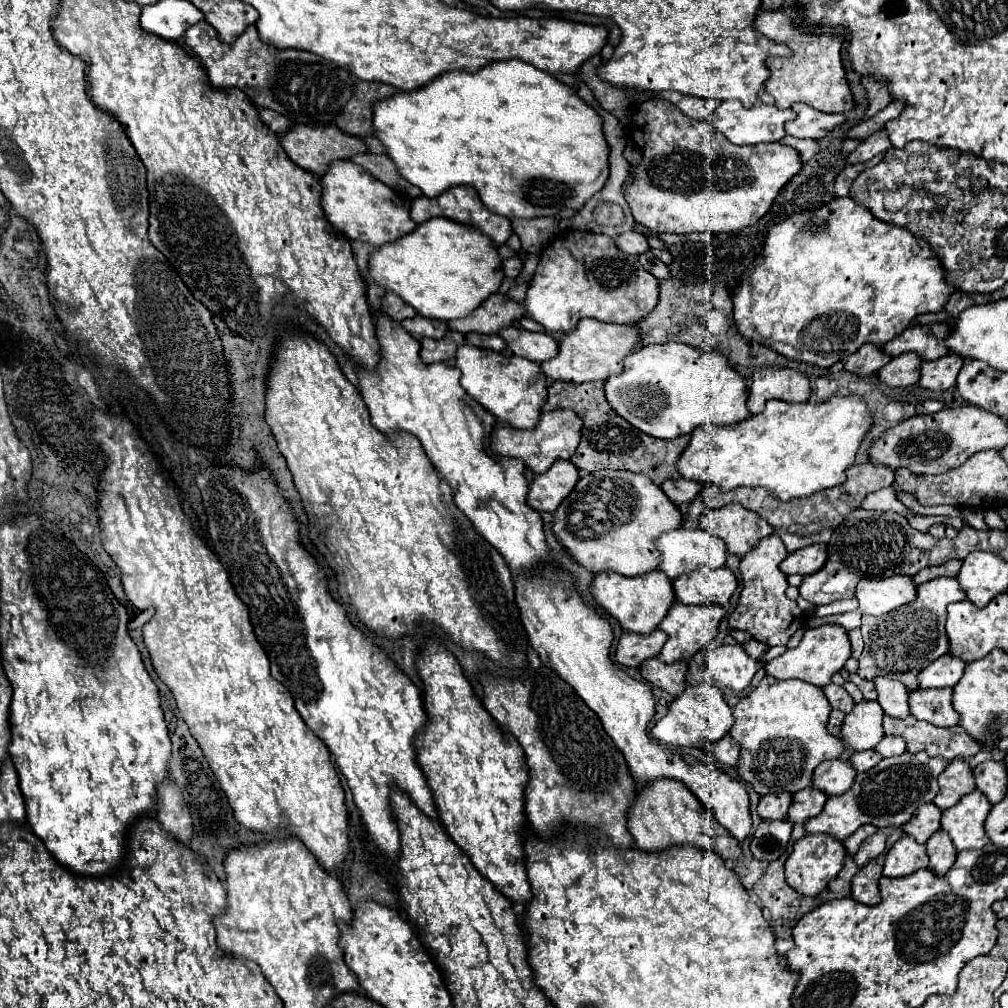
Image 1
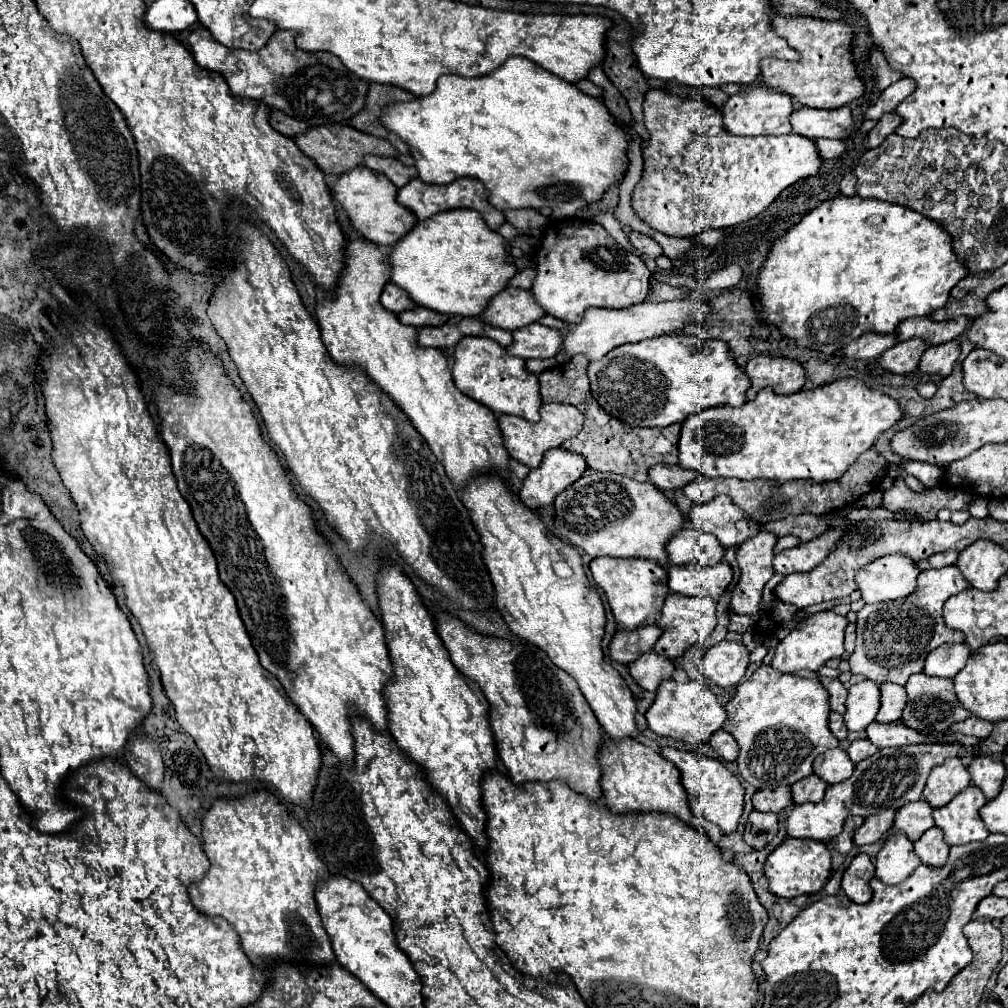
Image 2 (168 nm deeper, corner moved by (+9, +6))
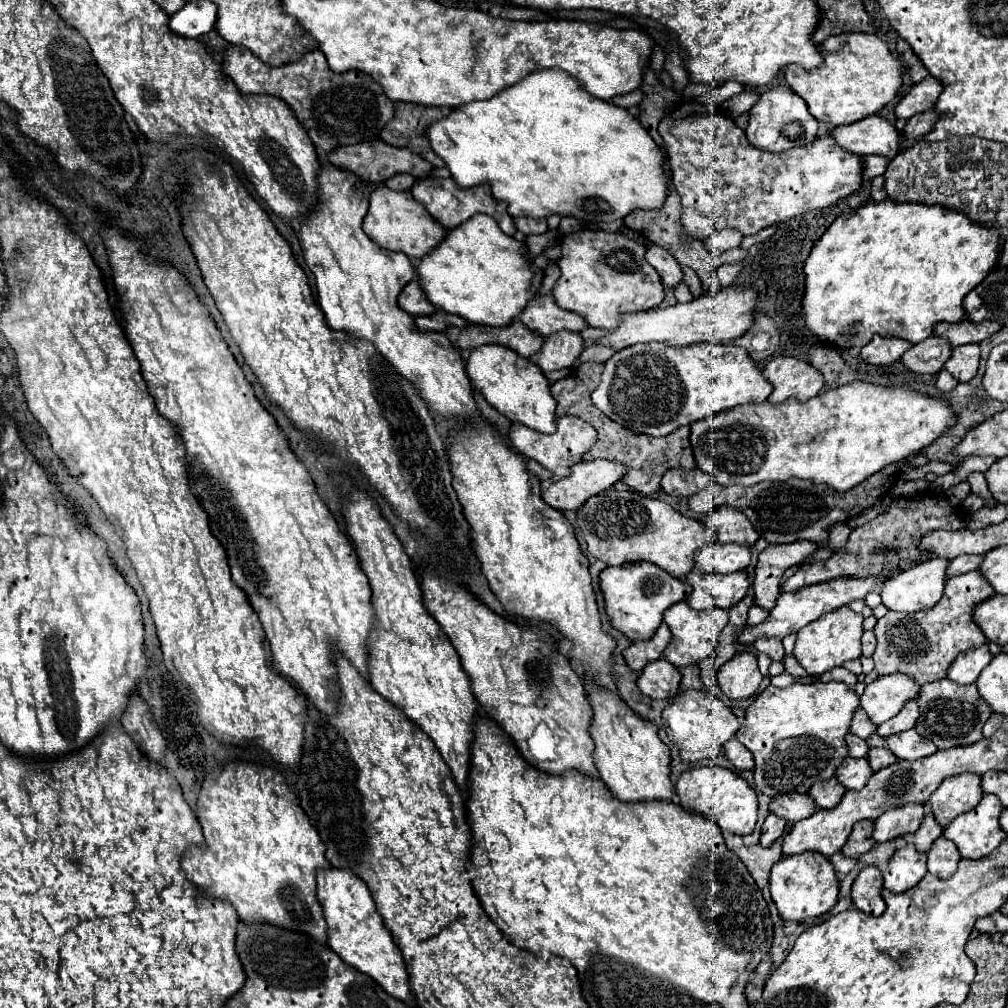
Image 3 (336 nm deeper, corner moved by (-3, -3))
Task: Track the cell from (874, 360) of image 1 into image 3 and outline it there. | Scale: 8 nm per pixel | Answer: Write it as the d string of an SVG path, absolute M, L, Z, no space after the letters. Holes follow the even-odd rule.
M873 337L861 349L861 357L865 363L871 363L871 365L889 365L889 363L895 363L909 347L911 347L911 343L905 339Z

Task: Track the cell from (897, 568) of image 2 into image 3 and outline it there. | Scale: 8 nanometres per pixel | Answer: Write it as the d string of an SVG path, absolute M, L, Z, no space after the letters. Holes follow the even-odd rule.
M933 557L891 577L881 589L883 605L887 609L903 613L931 609L943 597L947 565L947 559Z

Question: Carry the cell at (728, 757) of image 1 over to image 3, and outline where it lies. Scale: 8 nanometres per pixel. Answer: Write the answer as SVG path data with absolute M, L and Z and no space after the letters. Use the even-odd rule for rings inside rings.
M731 739L725 743L725 755L727 759L739 769L739 771L745 771L745 769L753 769L753 757L751 753L745 749L745 745L741 745L737 739Z

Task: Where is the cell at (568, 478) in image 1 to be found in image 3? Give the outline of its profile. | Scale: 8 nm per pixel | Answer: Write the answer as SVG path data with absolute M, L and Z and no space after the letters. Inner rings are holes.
M607 459L583 461L579 465L573 465L569 477L551 483L551 487L543 491L543 501L559 511L579 509L589 497L621 481L625 471L627 467L623 463Z

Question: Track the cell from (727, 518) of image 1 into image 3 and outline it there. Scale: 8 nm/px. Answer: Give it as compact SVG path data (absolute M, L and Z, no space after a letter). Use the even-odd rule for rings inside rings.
M729 505L713 509L713 513L707 515L707 525L715 529L719 543L737 543L751 547L759 539L749 519Z

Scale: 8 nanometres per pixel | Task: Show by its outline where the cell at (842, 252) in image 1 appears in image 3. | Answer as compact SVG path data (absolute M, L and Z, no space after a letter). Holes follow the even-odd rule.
M881 201L881 203L867 203L859 209L855 209L855 213L849 219L835 219L831 223L831 227L823 233L823 237L815 243L815 247L811 249L809 259L805 261L805 297L803 297L803 313L805 313L805 325L815 331L819 337L843 347L843 349L851 349L851 347L863 347L867 345L873 335L881 335L881 337L901 337L907 339L911 343L919 343L927 337L933 335L933 325L939 321L947 321L947 323L957 323L965 317L965 307L963 307L963 299L965 295L975 289L987 275L989 271L993 271L997 267L999 261L999 247L1001 247L1001 239L1003 239L1003 231L1001 227L993 227L993 225L977 225L975 221L969 221L969 217L965 217L965 213L953 213L951 209L941 209L941 205L917 205L917 203L897 203L897 201Z

